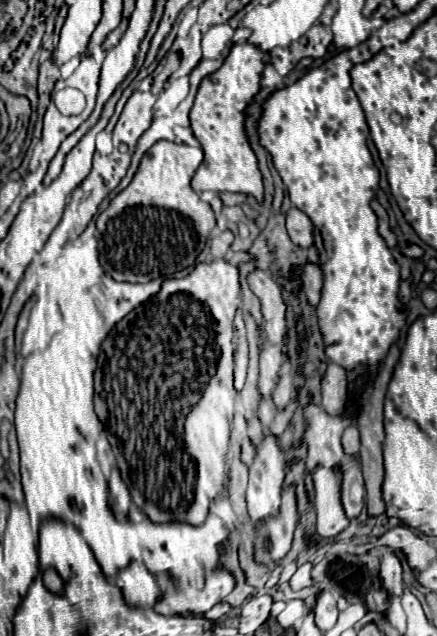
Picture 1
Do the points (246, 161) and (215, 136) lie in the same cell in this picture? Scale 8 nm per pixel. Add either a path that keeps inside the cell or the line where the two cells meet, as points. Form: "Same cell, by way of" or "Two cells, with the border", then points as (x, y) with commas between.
Same cell, by way of (247, 156), (233, 147)

